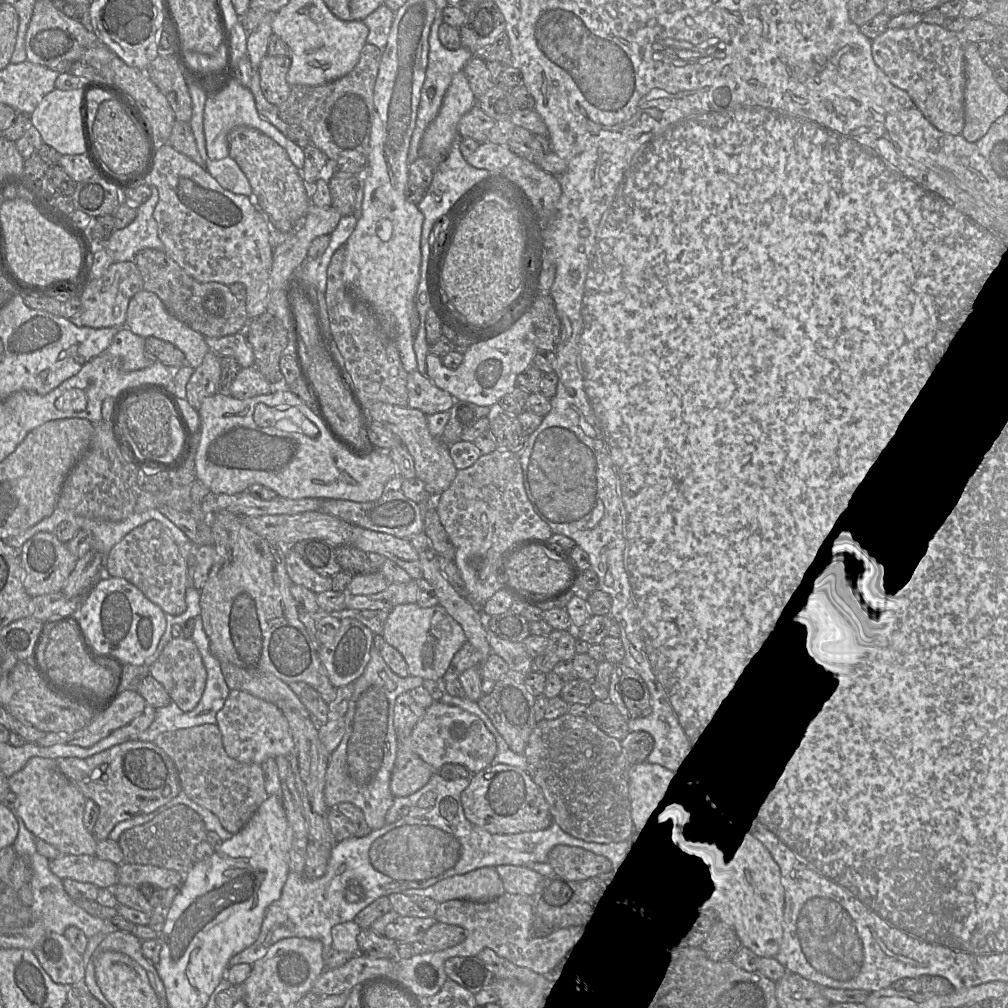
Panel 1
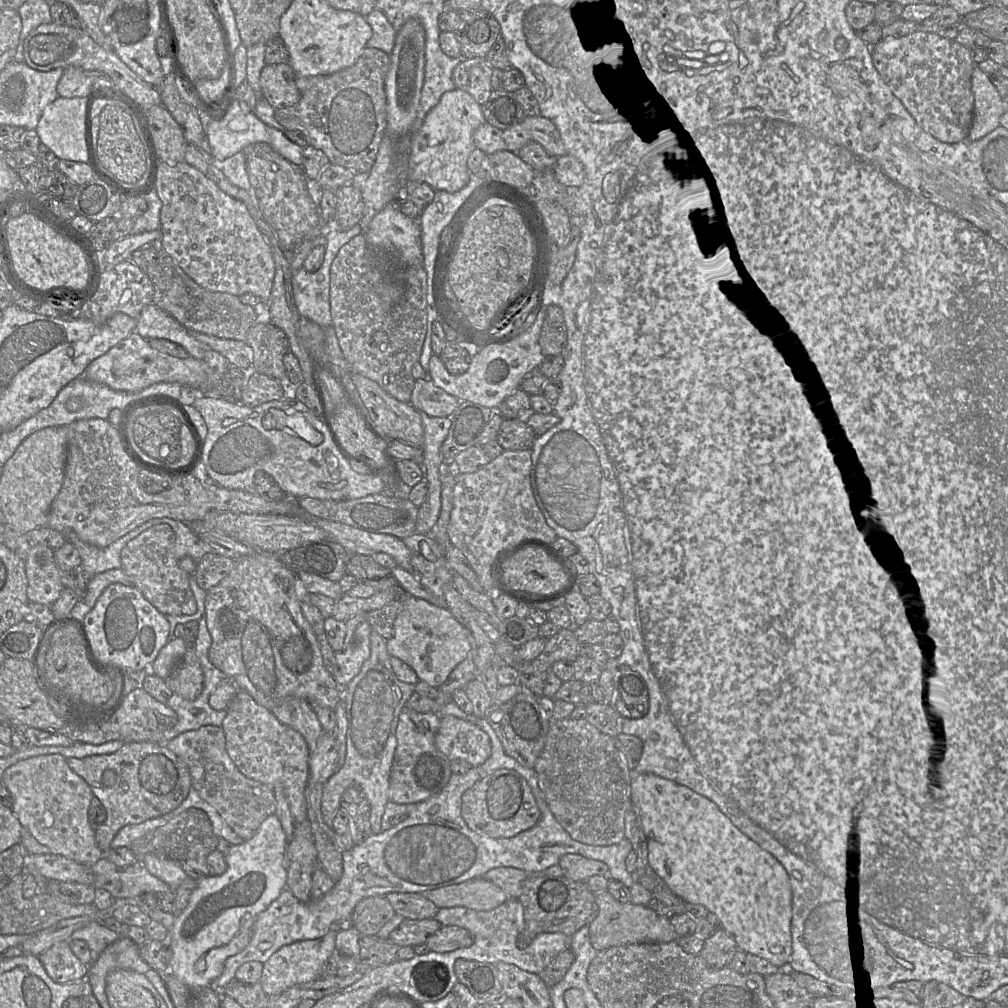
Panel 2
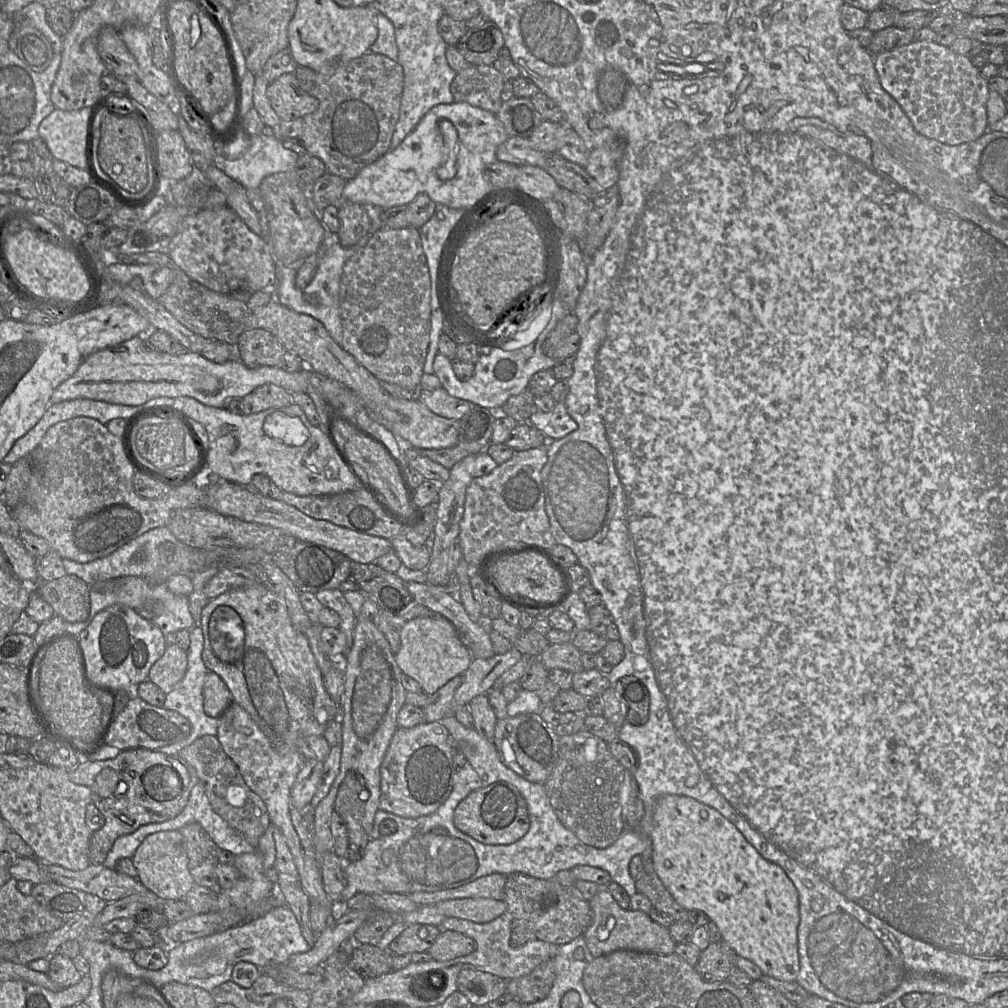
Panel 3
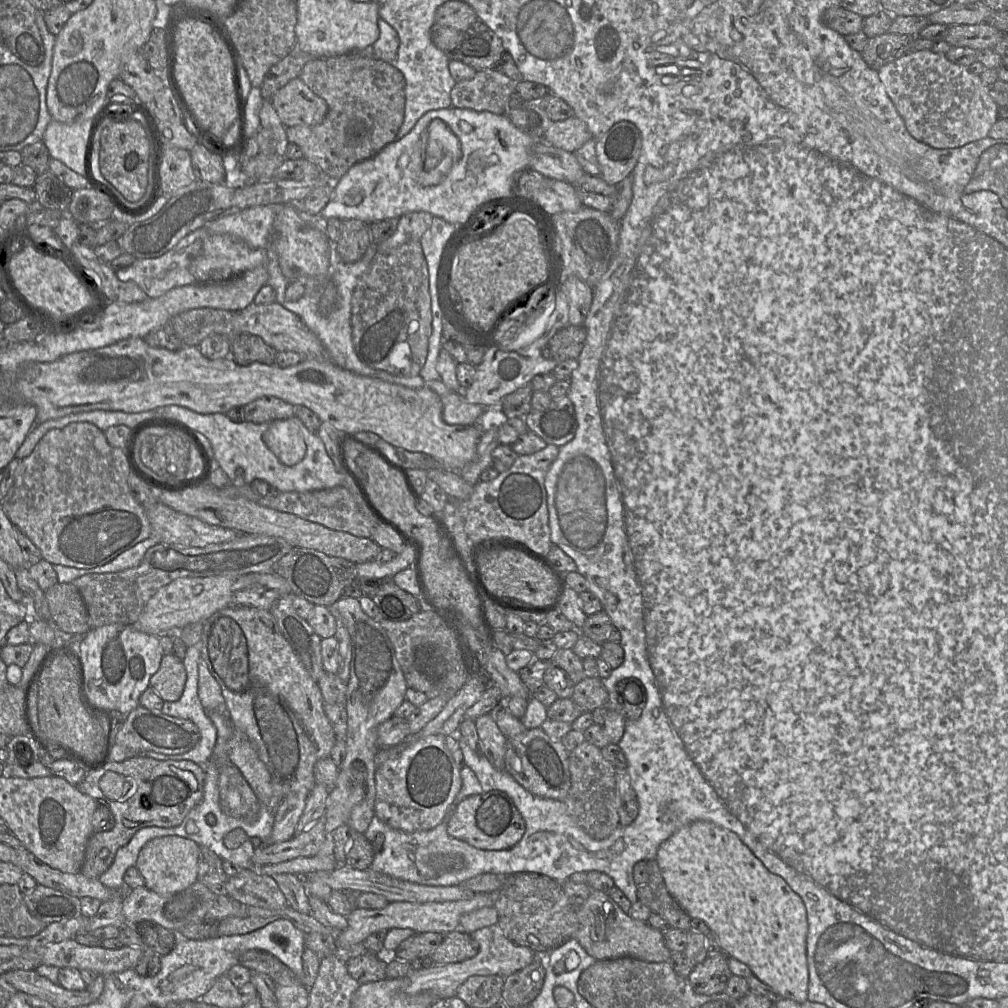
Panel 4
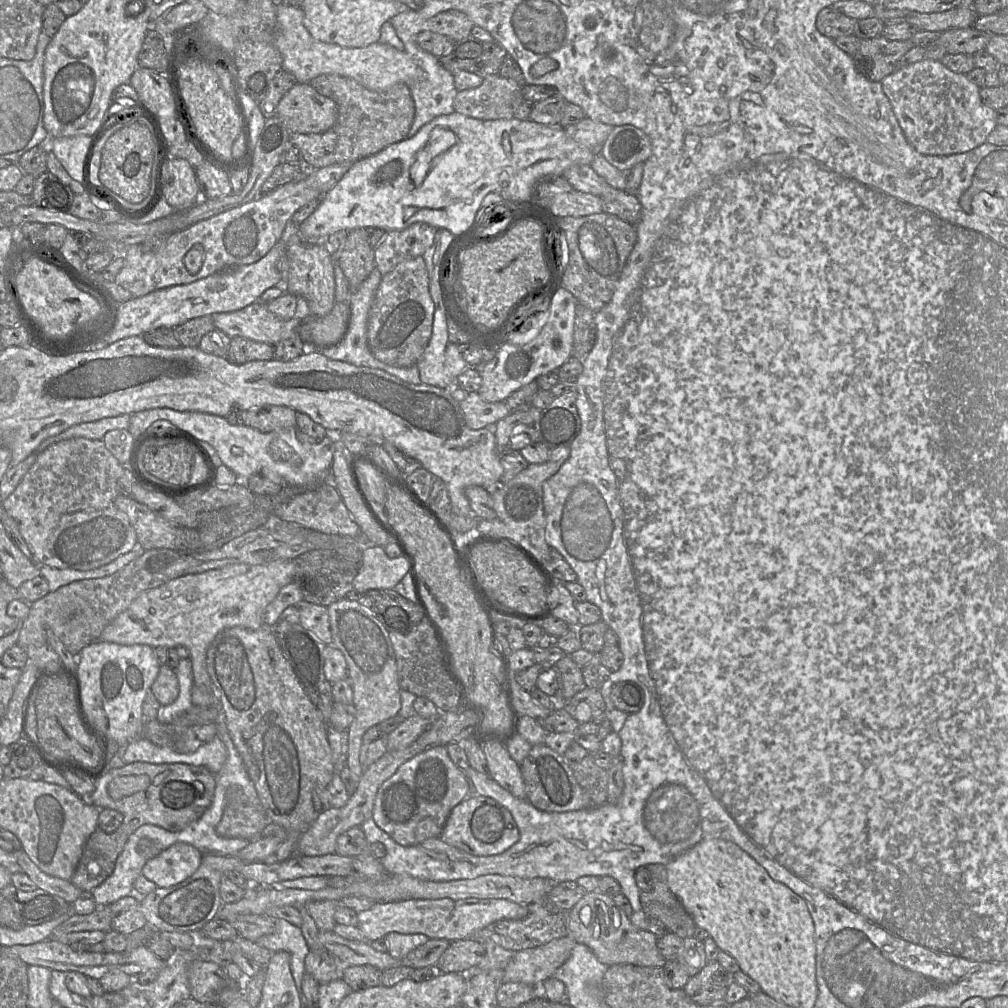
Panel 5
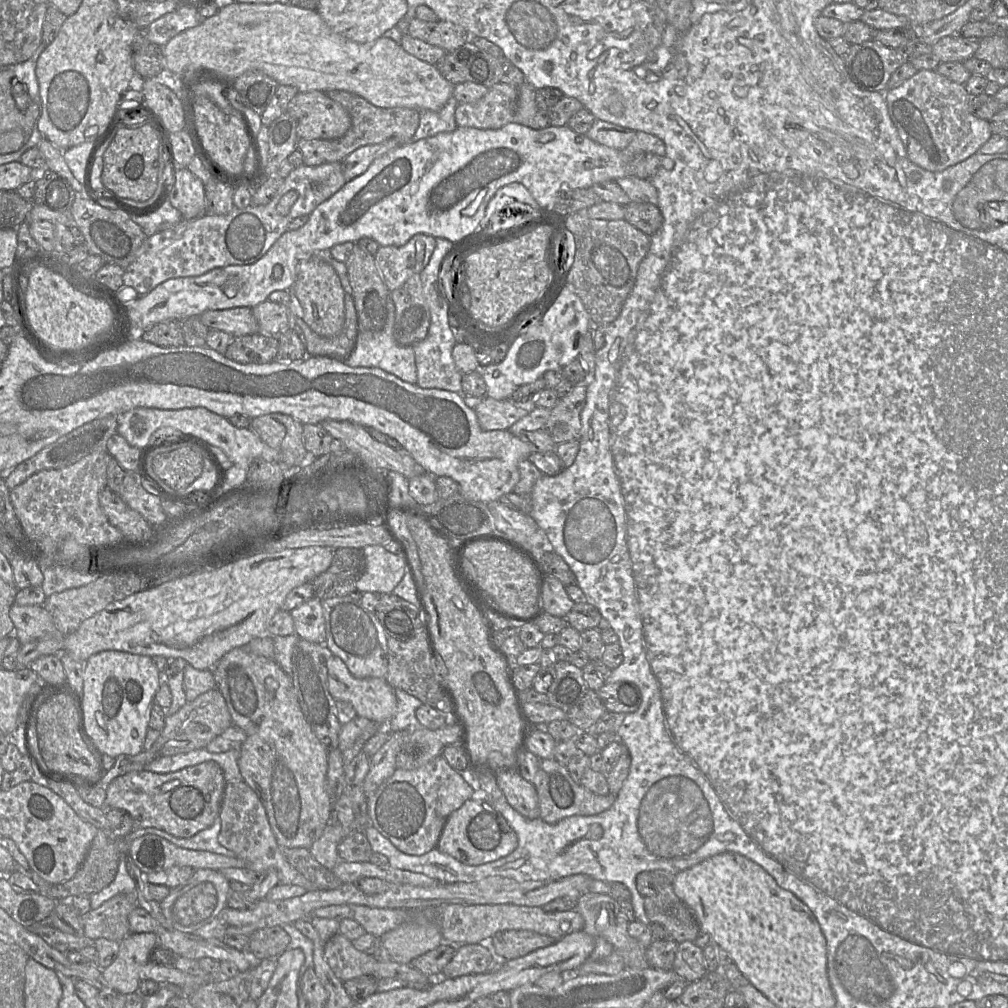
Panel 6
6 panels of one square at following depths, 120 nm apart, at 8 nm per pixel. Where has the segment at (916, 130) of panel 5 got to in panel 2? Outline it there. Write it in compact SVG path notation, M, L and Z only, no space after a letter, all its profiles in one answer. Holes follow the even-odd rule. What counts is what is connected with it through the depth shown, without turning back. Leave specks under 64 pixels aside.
M918 30L902 37L881 38L871 46L871 57L873 66L883 81L925 132L944 143L957 143L967 139L974 108L971 77L977 65L971 49L954 39Z

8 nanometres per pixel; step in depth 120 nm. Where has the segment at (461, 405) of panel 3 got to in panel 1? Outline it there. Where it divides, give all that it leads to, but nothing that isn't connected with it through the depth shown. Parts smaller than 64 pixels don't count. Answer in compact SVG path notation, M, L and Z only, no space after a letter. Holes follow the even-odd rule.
M418 369L408 373L407 393L408 406L422 411L425 415L449 411L453 406L452 395L438 388Z

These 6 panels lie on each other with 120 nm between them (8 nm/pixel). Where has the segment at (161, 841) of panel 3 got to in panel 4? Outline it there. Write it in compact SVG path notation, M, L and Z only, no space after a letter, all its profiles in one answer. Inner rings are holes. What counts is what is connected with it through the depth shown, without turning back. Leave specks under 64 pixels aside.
M164 836L150 840L139 852L136 868L145 880L145 887L159 895L180 892L197 881L199 845L180 836Z

